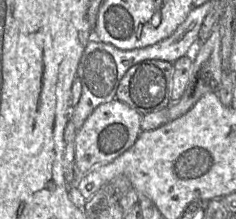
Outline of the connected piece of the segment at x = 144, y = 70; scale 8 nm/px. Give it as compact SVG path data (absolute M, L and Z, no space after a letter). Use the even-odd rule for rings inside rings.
M140 62L126 71L115 97L142 116L167 108L171 104L172 72L173 64L170 62Z

